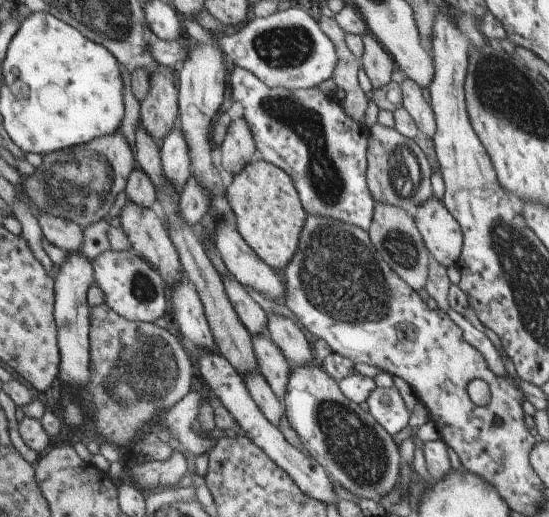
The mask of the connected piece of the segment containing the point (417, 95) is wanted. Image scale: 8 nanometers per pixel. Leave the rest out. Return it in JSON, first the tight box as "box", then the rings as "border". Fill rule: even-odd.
{"box":[400,78,436,138],"border":[[[406,78],[401,81],[400,91],[402,94],[402,109],[409,113],[419,133],[421,132],[426,138],[432,138],[436,129],[434,115],[430,105],[423,99],[419,87]]]}

